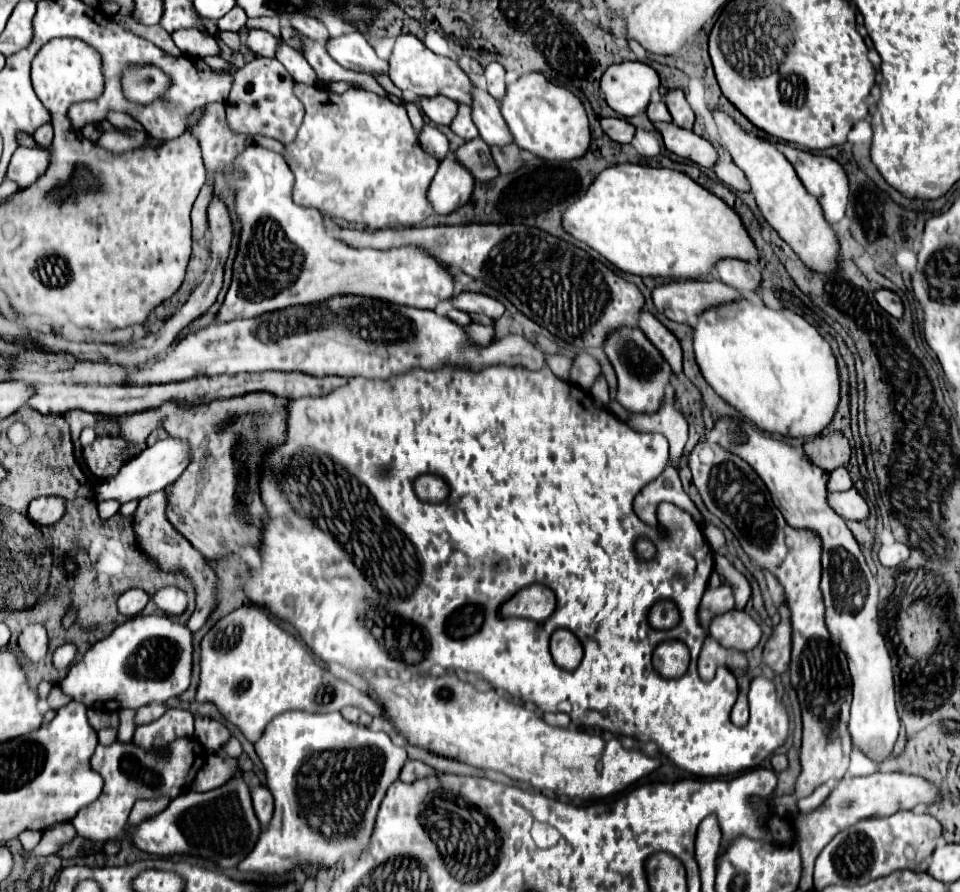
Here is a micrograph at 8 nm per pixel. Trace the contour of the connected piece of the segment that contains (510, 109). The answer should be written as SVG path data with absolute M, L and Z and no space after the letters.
M538 72L524 74L508 84L502 100L502 116L514 142L544 160L580 158L590 144L590 126L582 102L570 90L552 84Z

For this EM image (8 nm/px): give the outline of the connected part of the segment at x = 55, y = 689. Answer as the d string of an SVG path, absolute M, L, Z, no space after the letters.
M59 684L52 686L50 696L48 696L48 706L50 706L52 710L58 710L58 708L62 708L62 706L64 706L64 704L68 704L70 700L72 700L72 698L60 690Z

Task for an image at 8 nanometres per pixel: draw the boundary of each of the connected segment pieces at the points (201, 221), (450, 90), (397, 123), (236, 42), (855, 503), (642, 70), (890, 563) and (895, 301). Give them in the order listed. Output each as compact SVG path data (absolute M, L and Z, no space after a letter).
M206 182L204 188L200 190L194 208L192 208L192 230L194 230L194 240L204 238L206 234L206 208L212 196L212 182Z
M412 34L398 36L388 64L390 64L388 76L402 92L412 92L416 96L438 96L438 94L442 94L442 96L452 98L456 102L464 102L464 104L472 102L468 96L468 88L472 88L472 84L470 84L468 76L462 72L462 68L454 60L438 56L432 50L428 50L426 44Z
M300 82L294 84L294 94L302 100L302 104L306 104L306 116L296 138L284 144L282 156L296 176L292 188L296 204L318 208L330 218L342 218L354 224L364 222L370 228L416 226L432 214L426 192L440 162L420 148L404 106L368 90L348 90L346 94L336 94L326 86Z
M218 30L216 36L218 36L226 46L230 46L232 50L238 50L238 52L246 54L244 44L240 44L240 34L234 34L234 32L220 32L220 30Z
M856 488L844 492L828 492L828 504L836 514L840 514L846 520L862 522L868 518L868 504L856 492Z
M644 62L612 64L600 82L608 106L626 118L644 112L658 86L660 80L656 70Z
M884 538L880 542L878 557L881 564L888 568L894 568L904 563L908 559L910 548L902 542L896 542L892 538Z
M880 288L880 290L874 292L874 298L876 298L876 302L878 302L884 310L888 310L888 314L892 314L892 316L896 316L896 318L902 316L902 312L904 312L902 300L900 300L892 290Z

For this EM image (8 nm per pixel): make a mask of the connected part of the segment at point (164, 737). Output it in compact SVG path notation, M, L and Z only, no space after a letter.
M168 710L152 724L138 726L134 740L142 748L166 748L176 738L194 736L194 718L188 710Z

